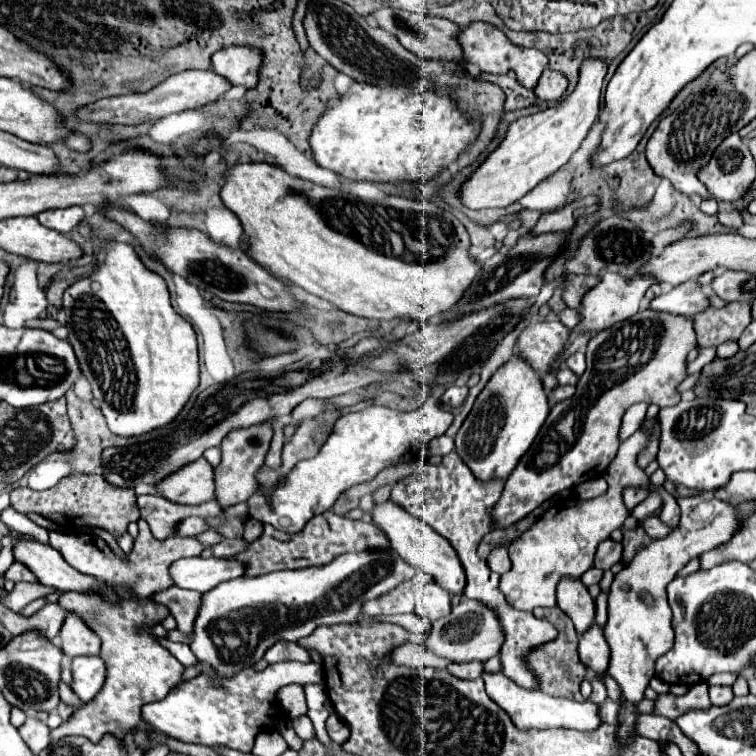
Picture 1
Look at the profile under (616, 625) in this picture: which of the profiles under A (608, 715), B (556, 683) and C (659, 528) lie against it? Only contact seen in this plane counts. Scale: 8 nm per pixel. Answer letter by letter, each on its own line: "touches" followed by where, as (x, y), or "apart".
A: touches (618, 712)
B: apart
C: touches (663, 537)

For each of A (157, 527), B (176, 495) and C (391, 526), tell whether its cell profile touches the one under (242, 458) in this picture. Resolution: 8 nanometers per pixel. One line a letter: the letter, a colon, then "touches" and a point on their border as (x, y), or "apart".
A: touches (218, 503)
B: touches (214, 482)
C: apart

